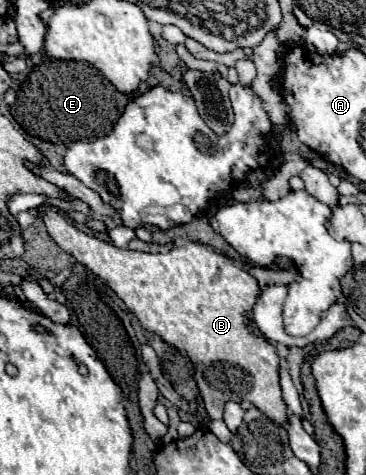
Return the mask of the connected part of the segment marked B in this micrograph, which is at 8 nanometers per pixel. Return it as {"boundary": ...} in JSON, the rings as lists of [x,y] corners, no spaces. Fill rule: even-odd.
{"boundary":[[[54,208],[44,210],[44,224],[48,234],[56,240],[56,244],[70,252],[88,270],[92,270],[92,274],[102,278],[136,314],[136,318],[146,330],[158,334],[162,340],[170,342],[178,350],[188,352],[190,360],[196,366],[196,382],[206,412],[212,420],[222,418],[224,404],[228,400],[248,400],[276,424],[288,424],[288,410],[280,390],[280,356],[276,352],[276,344],[258,334],[256,330],[250,330],[252,308],[260,296],[260,286],[252,274],[238,268],[224,254],[218,254],[200,242],[186,242],[184,246],[176,246],[166,254],[144,254],[134,250],[122,250],[110,242],[102,242],[94,236],[84,234]]]}

